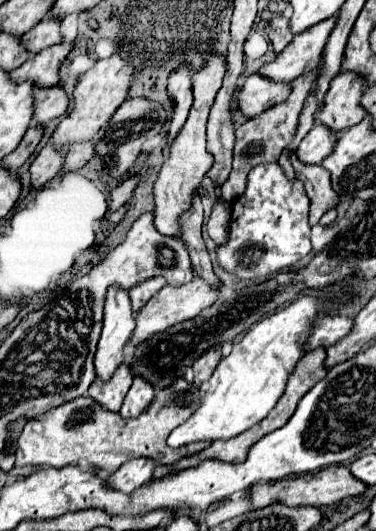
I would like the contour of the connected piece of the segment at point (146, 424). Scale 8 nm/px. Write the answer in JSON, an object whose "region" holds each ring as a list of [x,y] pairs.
{"region":[[[189,387],[187,391],[163,389],[155,395],[153,403],[137,417],[137,419],[121,419],[119,413],[109,413],[89,397],[77,397],[77,401],[63,403],[43,417],[33,417],[25,423],[21,437],[17,437],[17,467],[23,465],[39,465],[39,467],[65,467],[71,463],[83,463],[93,469],[103,469],[107,473],[117,471],[125,461],[133,457],[153,457],[157,465],[175,463],[183,457],[191,457],[209,443],[191,443],[181,449],[171,449],[165,441],[169,433],[181,425],[197,407],[203,393],[197,387]]]}

